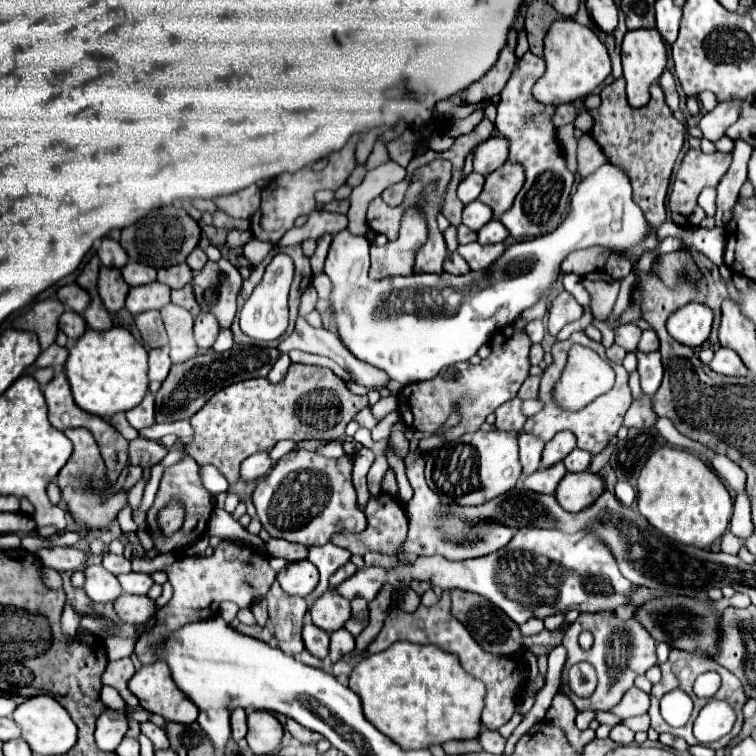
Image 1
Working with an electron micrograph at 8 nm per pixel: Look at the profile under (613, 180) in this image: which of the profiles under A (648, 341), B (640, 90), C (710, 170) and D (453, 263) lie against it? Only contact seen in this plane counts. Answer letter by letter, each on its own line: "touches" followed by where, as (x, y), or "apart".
A: apart
B: apart
C: touches (682, 225)
D: touches (455, 274)

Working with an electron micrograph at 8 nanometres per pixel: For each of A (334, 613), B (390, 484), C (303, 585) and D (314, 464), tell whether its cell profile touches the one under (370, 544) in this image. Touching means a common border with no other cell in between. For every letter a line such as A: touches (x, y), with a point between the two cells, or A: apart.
A: apart
B: touches (391, 496)
C: apart
D: touches (342, 533)

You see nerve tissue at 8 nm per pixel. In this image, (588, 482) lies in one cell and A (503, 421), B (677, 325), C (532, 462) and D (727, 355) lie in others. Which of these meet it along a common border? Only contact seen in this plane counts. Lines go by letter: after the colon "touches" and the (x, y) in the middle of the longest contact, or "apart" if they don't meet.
A: apart
B: apart
C: apart
D: apart

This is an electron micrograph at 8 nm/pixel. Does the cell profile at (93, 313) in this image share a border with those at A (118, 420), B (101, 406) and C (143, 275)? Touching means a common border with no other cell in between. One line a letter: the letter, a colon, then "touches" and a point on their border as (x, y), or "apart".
A: apart
B: touches (99, 330)
C: apart

